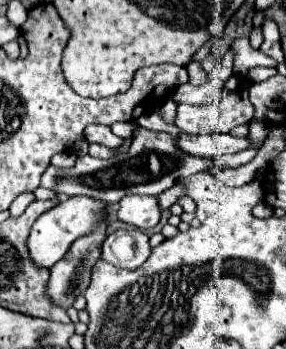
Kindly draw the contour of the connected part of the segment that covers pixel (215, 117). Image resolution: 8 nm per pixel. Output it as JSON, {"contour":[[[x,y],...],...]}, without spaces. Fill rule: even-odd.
{"contour":[[[232,75],[226,81],[226,87],[222,87],[222,91],[218,93],[216,105],[178,105],[178,117],[176,117],[178,129],[182,133],[192,133],[192,135],[212,135],[212,133],[230,133],[232,127],[244,125],[254,115],[254,105],[248,99],[248,87],[250,87],[248,77]]]}

